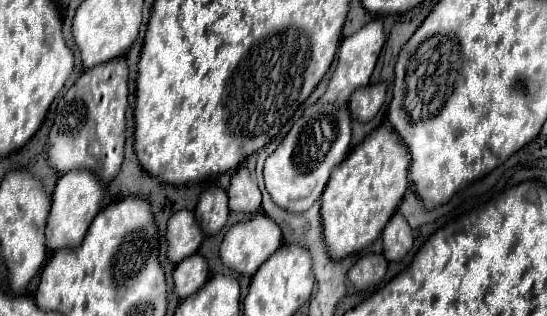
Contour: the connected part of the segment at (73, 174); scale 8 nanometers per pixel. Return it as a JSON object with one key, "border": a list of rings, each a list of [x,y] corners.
{"border":[[[69,171],[57,181],[53,201],[51,201],[51,211],[47,217],[47,249],[49,251],[59,251],[59,249],[73,249],[83,243],[83,237],[95,219],[95,215],[101,209],[101,201],[105,197],[105,187],[91,175],[91,171]]]}

